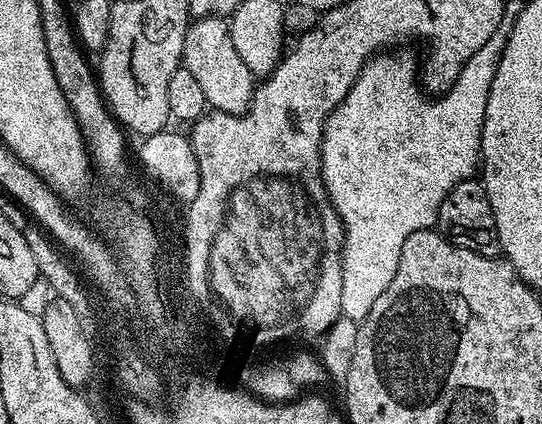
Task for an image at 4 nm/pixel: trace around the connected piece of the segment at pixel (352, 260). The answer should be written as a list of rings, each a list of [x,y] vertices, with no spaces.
[[[507,31],[496,32],[494,38],[490,38],[490,42],[486,42],[486,46],[482,46],[482,50],[466,62],[452,89],[435,98],[425,95],[418,83],[417,61],[415,64],[408,56],[377,54],[364,65],[346,98],[342,98],[340,105],[324,121],[320,173],[328,200],[340,213],[340,221],[344,223],[344,250],[339,258],[342,266],[342,302],[338,305],[343,315],[359,322],[370,314],[370,306],[378,302],[382,290],[390,286],[394,270],[398,270],[402,242],[418,230],[435,229],[446,194],[450,194],[458,182],[477,175],[486,102],[490,98],[490,86],[494,82],[506,41]]]

